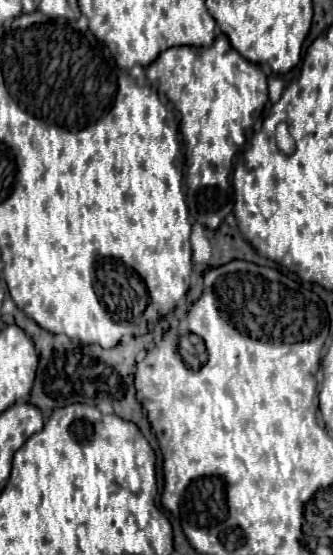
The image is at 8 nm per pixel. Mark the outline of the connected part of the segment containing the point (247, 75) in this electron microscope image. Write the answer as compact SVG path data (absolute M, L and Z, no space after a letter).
M218 33L214 43L210 47L170 47L162 51L148 67L146 67L146 79L150 85L157 87L158 92L165 92L168 99L174 103L174 107L182 113L182 135L186 143L186 161L188 161L188 173L186 173L186 203L190 211L190 219L202 223L204 227L216 229L222 219L232 213L234 203L234 191L228 183L232 157L246 141L246 129L254 125L256 119L262 119L262 113L268 103L268 85L264 71L256 65L244 59L238 51L234 51L228 43L228 37Z

